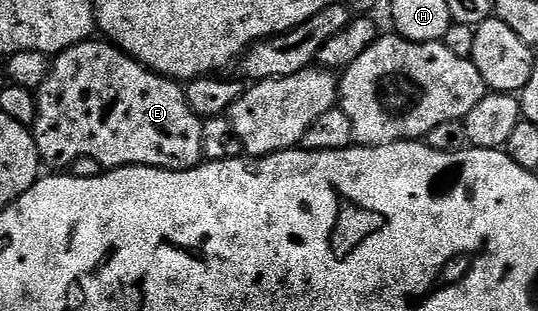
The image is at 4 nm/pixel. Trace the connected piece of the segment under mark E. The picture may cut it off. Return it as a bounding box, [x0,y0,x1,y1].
[33,42,204,171]

